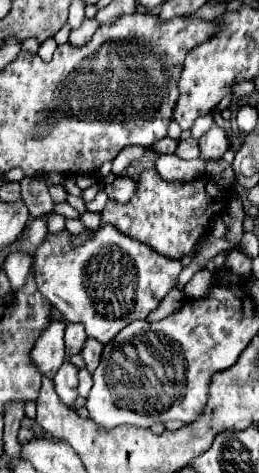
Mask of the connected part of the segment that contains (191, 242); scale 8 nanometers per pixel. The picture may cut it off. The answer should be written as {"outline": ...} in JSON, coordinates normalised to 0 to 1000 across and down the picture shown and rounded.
{"outline":[[[598,355],[544,364],[529,385],[529,414],[498,431],[452,431],[421,423],[390,448],[390,474],[436,474],[475,495],[514,499],[537,512],[575,516],[598,533],[699,550],[722,537],[745,537],[768,507],[807,495],[815,465],[846,457],[892,419],[884,397],[846,397],[822,372],[761,372],[722,385],[645,385]]]}

